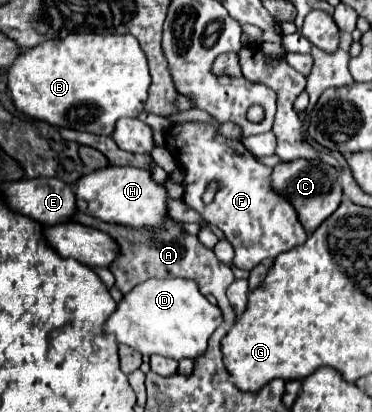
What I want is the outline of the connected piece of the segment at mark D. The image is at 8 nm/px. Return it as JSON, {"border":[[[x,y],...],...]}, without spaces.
{"border":[[[152,279],[140,283],[132,293],[126,293],[112,317],[104,323],[106,333],[114,333],[118,343],[136,349],[142,355],[162,355],[170,359],[198,359],[210,335],[222,323],[222,311],[212,305],[198,289],[196,281],[188,279]]]}

